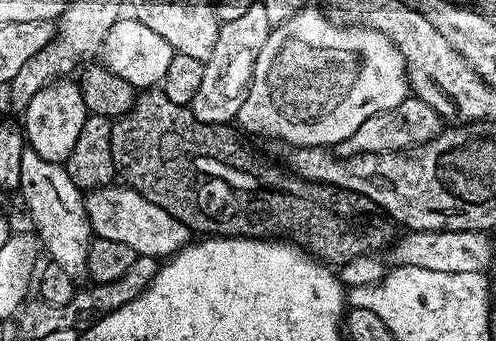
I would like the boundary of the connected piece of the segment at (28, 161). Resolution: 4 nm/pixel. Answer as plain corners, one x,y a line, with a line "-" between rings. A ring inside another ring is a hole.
23,150
20,157
20,185
17,190
26,202
26,211
34,222
33,230
45,254
46,251
50,254
49,262
60,265
60,269
68,272
68,277
81,280
86,275
92,232
83,203
83,192
74,184
72,177
68,177
65,166
48,161
32,150

